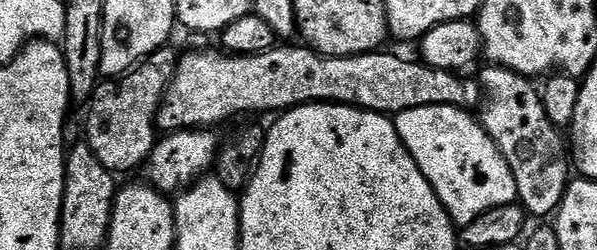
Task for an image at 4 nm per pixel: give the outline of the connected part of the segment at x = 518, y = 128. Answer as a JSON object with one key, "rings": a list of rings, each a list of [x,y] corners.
{"rings":[[[485,67],[481,73],[481,89],[485,92],[485,102],[481,105],[479,120],[487,135],[495,143],[495,147],[507,159],[507,167],[511,167],[511,175],[515,179],[517,201],[530,218],[549,217],[556,214],[561,206],[565,188],[571,180],[571,153],[567,141],[561,138],[562,130],[551,119],[547,119],[547,111],[543,111],[543,103],[538,86],[522,73],[513,73],[500,67]]]}

